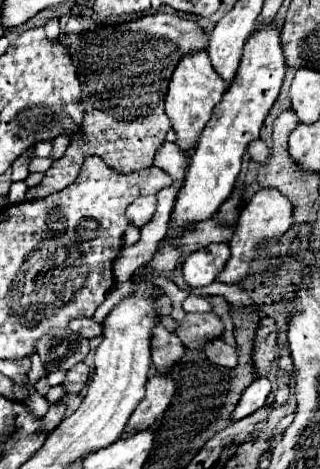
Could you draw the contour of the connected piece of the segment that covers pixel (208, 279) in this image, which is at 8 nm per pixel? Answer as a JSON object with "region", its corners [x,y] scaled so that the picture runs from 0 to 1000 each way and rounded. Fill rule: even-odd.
{"region":[[[666,518],[634,531],[603,535],[566,565],[572,595],[591,612],[647,612],[672,599],[678,582],[703,569],[716,552],[709,518]]]}

